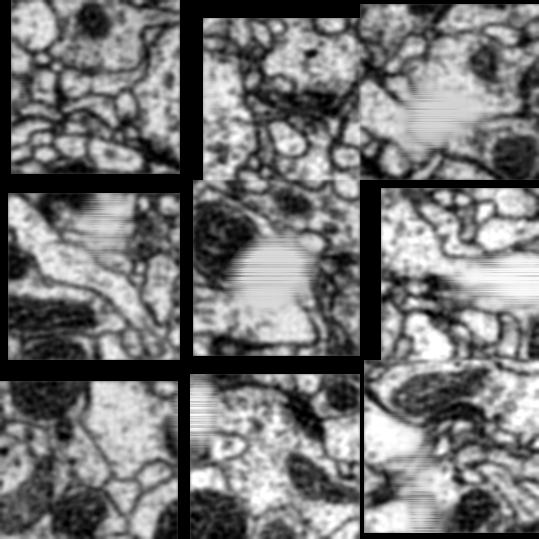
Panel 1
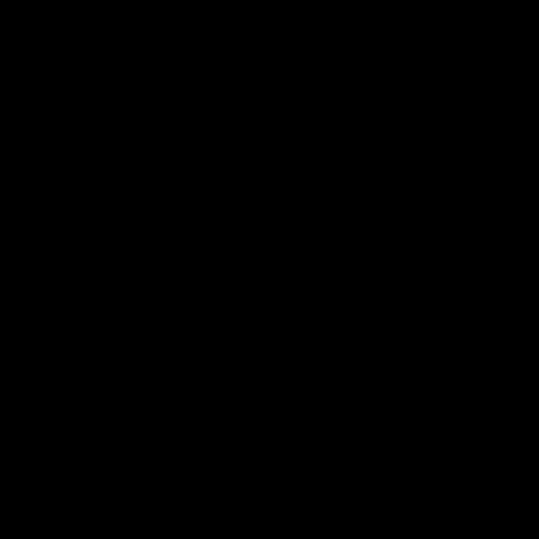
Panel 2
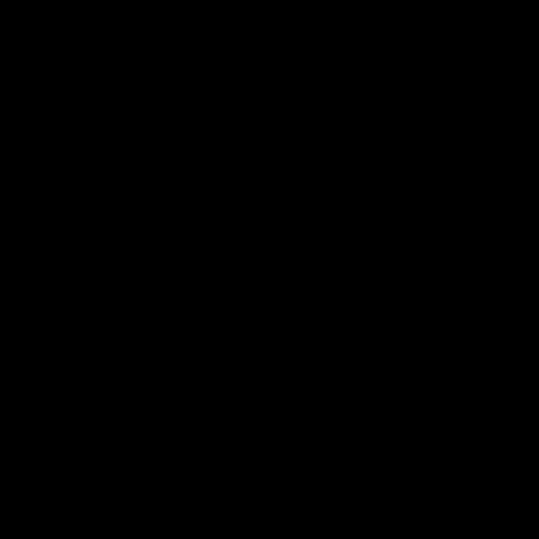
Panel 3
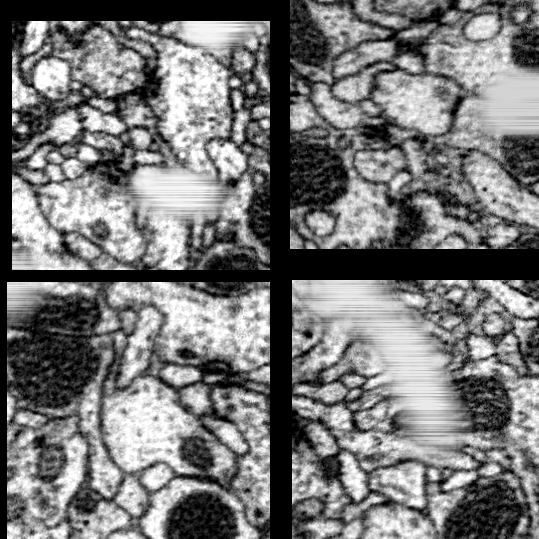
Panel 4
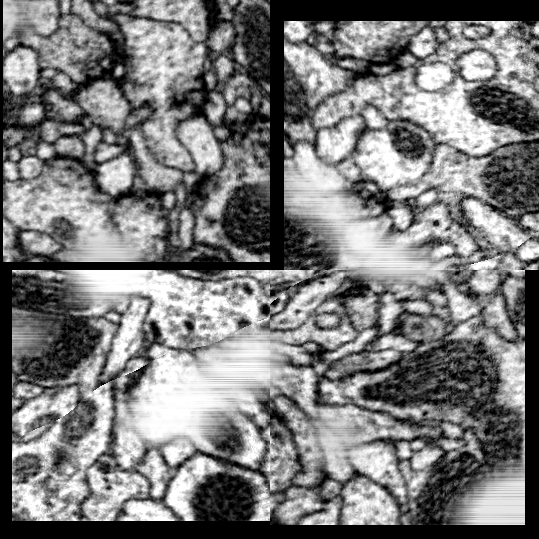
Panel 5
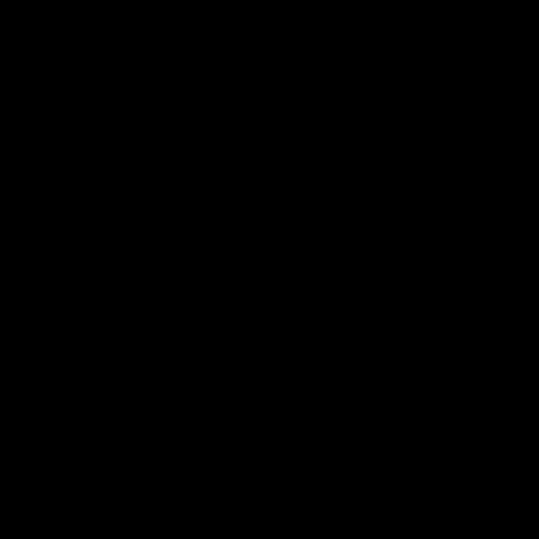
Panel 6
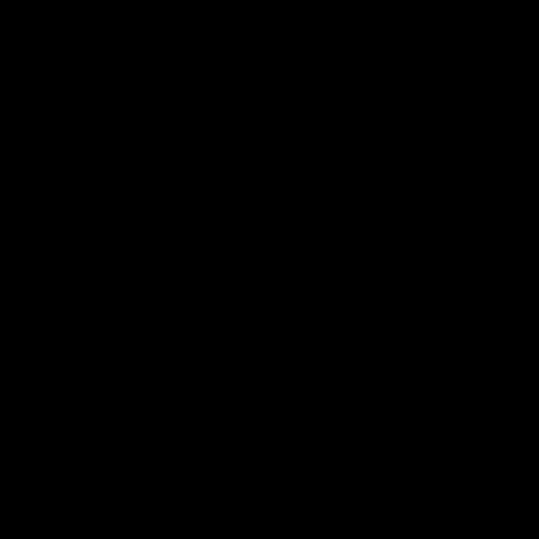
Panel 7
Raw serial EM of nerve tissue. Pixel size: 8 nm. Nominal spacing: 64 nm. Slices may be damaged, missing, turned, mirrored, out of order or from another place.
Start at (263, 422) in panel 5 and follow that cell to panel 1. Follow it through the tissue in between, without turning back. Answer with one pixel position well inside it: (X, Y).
(222, 448)

